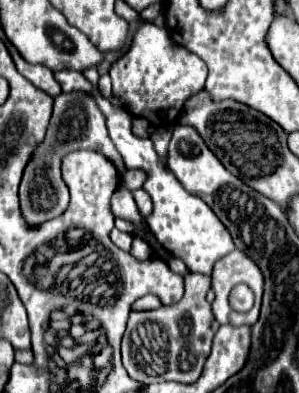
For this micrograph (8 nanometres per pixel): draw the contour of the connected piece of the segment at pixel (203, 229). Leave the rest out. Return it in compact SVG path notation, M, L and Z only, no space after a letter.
M62 70L62 72L56 72L54 78L62 86L62 92L90 90L90 94L96 94L96 102L98 102L100 110L104 110L104 114L106 114L110 138L112 138L114 146L118 148L118 152L122 154L122 160L124 160L126 168L140 168L140 170L146 172L144 190L150 194L152 204L154 204L152 214L146 216L148 228L152 230L152 234L156 236L156 240L162 244L162 248L166 252L170 252L174 258L180 258L190 272L198 272L198 274L210 276L214 264L236 248L234 242L232 242L230 232L226 230L226 226L218 220L218 216L208 208L206 202L202 202L200 198L196 198L190 192L186 192L180 186L180 182L176 180L176 176L158 158L158 154L156 154L150 138L138 138L138 136L132 134L130 114L124 112L122 108L112 106L106 98L102 98L98 94L98 90L84 78L84 74L76 74L72 70Z

